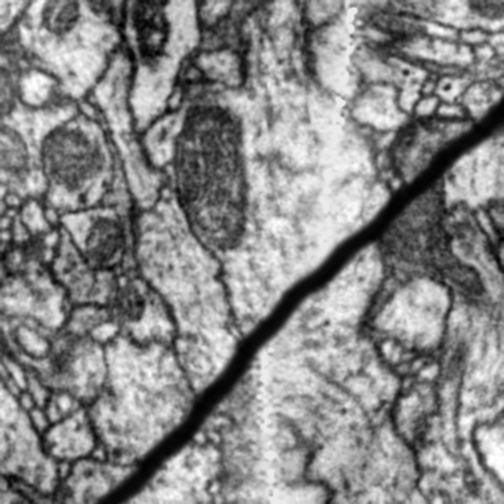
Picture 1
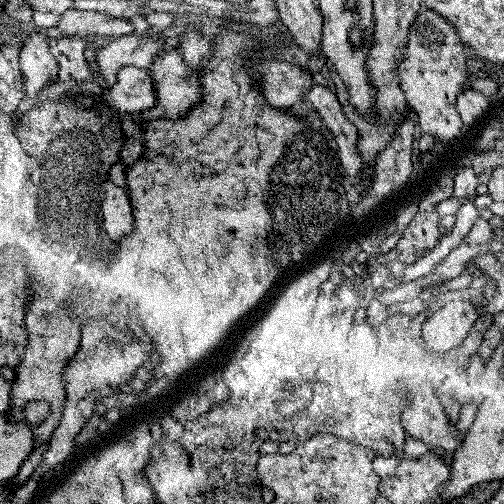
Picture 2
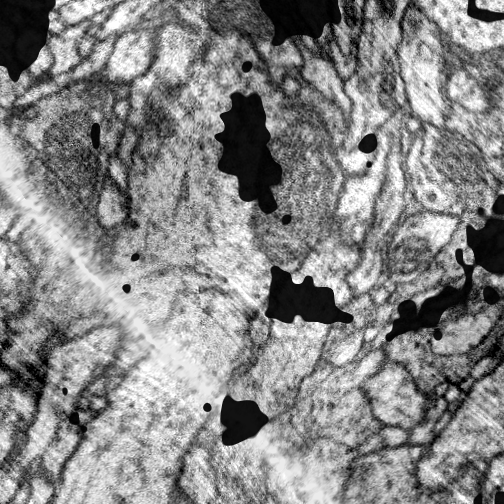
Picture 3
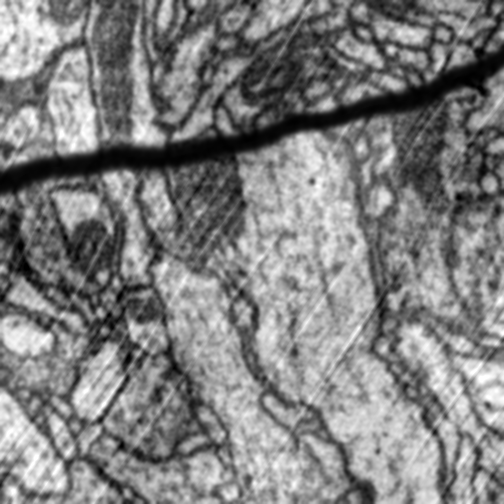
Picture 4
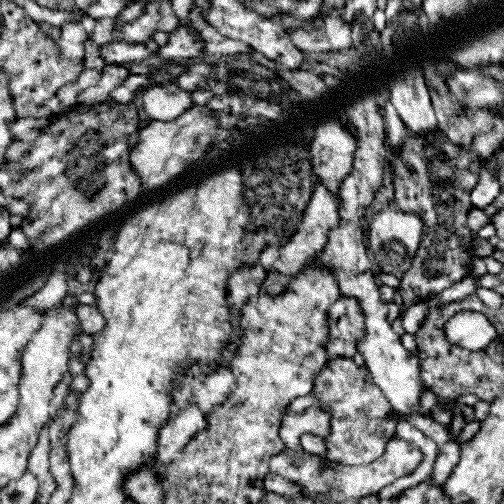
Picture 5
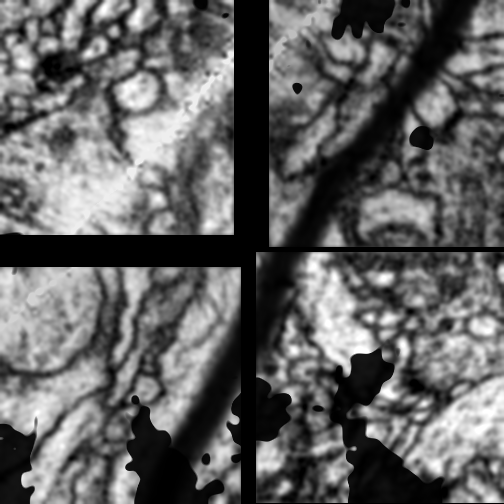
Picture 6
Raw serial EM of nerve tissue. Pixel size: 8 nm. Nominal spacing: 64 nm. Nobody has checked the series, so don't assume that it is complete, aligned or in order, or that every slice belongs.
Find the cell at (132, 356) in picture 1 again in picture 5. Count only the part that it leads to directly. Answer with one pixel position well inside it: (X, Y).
(363, 421)

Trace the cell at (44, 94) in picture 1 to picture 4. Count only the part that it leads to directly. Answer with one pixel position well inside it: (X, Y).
(24, 126)

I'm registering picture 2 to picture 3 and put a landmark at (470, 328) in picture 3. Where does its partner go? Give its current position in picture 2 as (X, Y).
(458, 318)

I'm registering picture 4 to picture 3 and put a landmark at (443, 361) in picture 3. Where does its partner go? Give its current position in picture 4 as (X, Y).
(43, 364)

